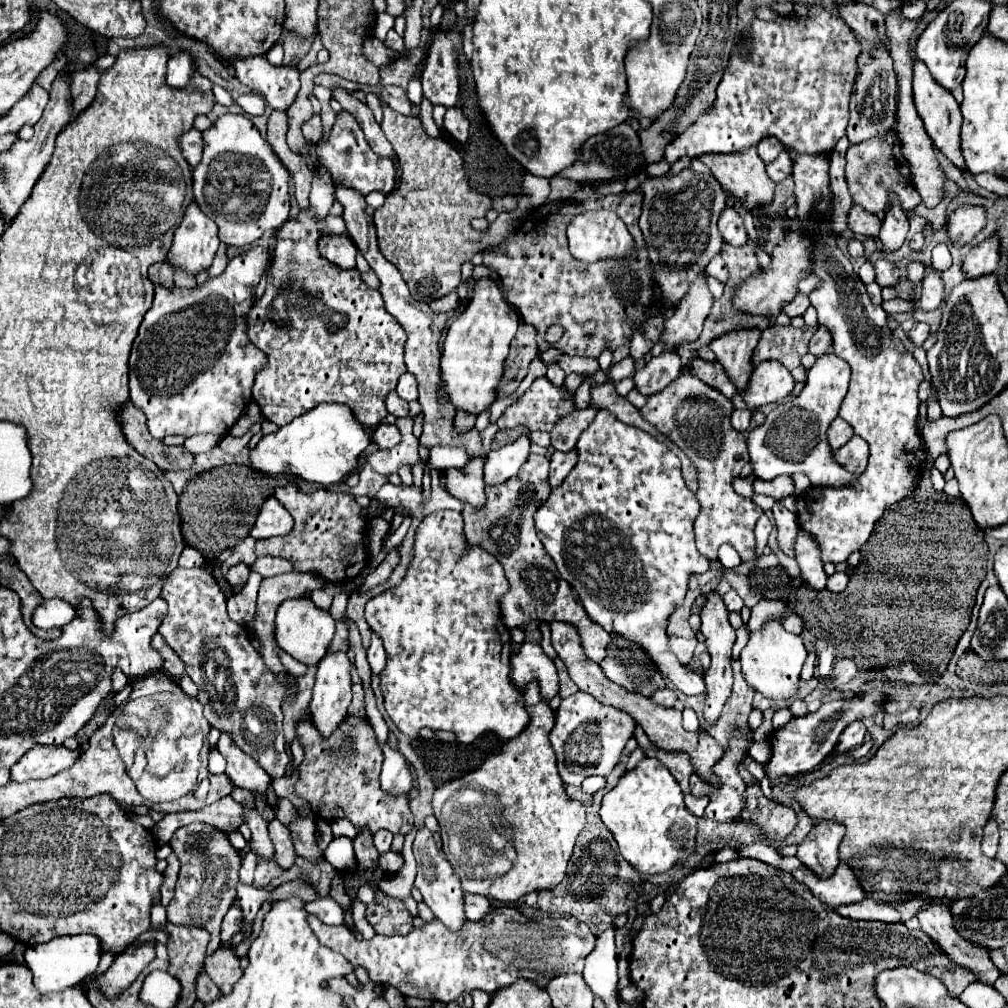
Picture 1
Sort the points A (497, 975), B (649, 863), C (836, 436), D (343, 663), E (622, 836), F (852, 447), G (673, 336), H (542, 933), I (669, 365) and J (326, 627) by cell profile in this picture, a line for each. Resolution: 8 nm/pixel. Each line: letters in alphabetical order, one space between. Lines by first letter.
A H
B E
C
D
F
G
I
J

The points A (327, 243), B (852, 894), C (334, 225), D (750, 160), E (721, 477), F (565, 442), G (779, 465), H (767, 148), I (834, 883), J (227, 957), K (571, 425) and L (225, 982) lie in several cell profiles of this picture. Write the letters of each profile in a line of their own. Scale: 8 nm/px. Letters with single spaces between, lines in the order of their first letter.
A
B I
C
D
E
F K
G
H
J L

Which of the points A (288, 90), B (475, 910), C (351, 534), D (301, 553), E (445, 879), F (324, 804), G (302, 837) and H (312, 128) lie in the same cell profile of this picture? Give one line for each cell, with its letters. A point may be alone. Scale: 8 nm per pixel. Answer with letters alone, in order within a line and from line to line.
A
B
C D
E
F
G
H

